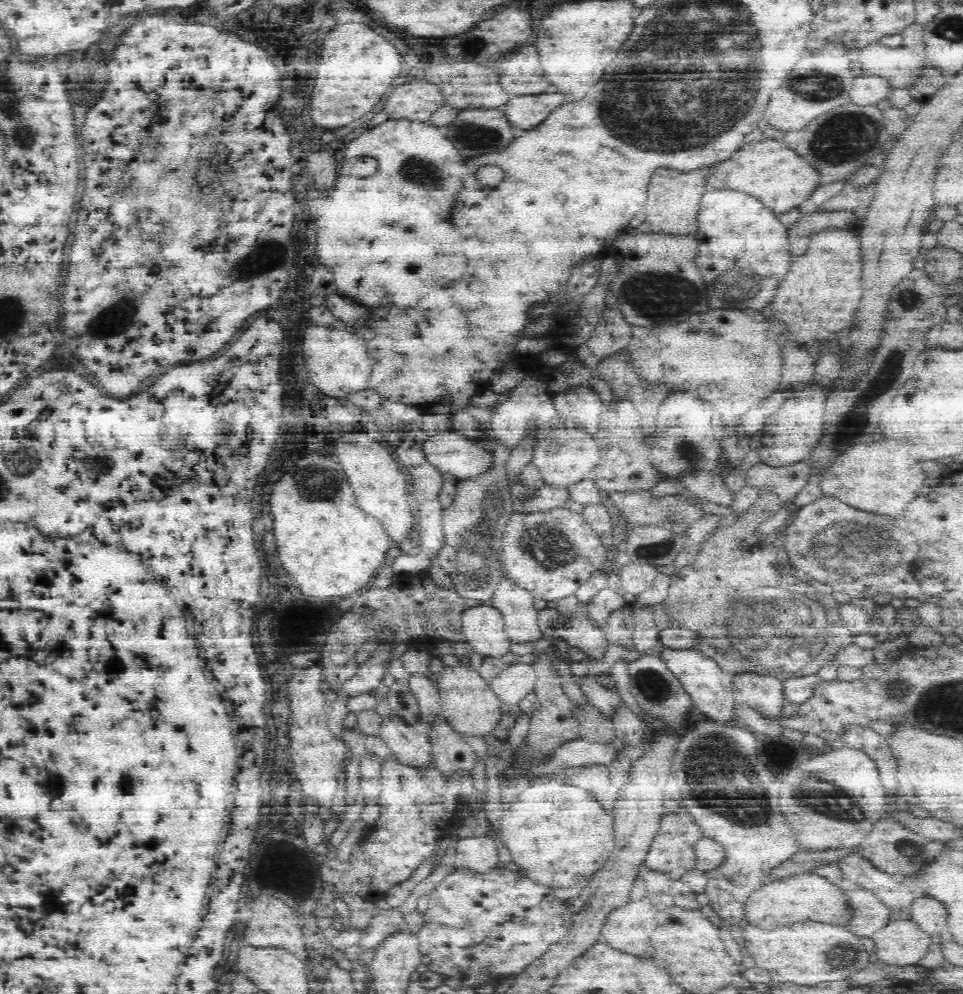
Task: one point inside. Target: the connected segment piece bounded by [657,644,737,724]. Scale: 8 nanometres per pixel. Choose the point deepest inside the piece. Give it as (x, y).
(711, 689)

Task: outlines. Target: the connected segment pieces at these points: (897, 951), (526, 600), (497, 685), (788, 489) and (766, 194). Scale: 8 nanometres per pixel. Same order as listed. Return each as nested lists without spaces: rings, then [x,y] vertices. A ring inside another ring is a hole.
[[[910,919],[890,920],[871,935],[878,963],[891,969],[919,965],[930,948],[931,937],[918,931]]]
[[[502,577],[490,598],[490,604],[501,610],[506,623],[507,641],[514,644],[532,644],[544,637],[539,627],[539,610],[533,605],[534,598],[530,592],[518,587],[512,581]]]
[[[515,664],[503,670],[496,678],[489,683],[500,702],[508,706],[516,706],[526,694],[535,691],[537,676],[533,665]]]
[[[806,460],[781,467],[758,464],[747,472],[746,481],[760,490],[770,489],[776,492],[782,504],[788,506],[795,503],[797,496],[802,494],[808,484],[808,478],[814,473],[816,472]]]
[[[767,139],[760,144],[746,146],[742,152],[734,154],[734,162],[722,162],[716,166],[714,172],[708,176],[708,186],[712,190],[742,190],[750,196],[758,198],[766,208],[772,212],[788,212],[803,202],[818,187],[818,174],[798,154],[788,150],[780,144],[780,140]],[[724,184],[736,184],[736,186],[724,186]]]

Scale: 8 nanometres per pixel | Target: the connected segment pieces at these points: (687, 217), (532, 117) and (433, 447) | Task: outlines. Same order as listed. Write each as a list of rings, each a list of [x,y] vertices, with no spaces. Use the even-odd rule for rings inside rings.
[[[660,168],[648,186],[648,202],[644,206],[646,222],[658,226],[658,232],[666,234],[692,234],[696,232],[696,214],[700,196],[706,190],[706,176],[702,170],[680,172],[674,168]]]
[[[564,94],[518,96],[506,102],[504,114],[512,128],[528,130],[538,126],[554,109],[564,104]]]
[[[453,429],[429,433],[423,451],[426,460],[441,474],[450,473],[457,480],[482,474],[490,466],[490,455],[476,444],[475,436]]]

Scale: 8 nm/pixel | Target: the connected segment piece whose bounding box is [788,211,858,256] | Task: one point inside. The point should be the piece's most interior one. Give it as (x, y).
(801, 231)

